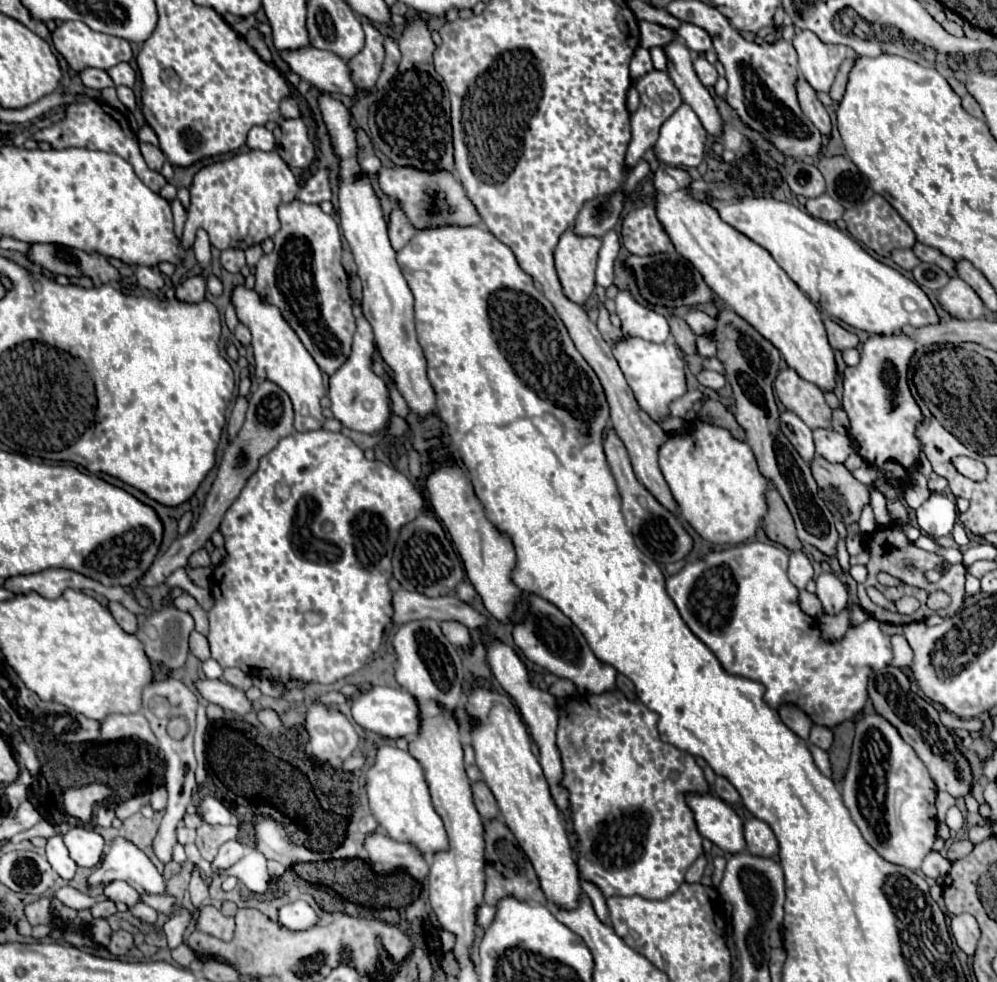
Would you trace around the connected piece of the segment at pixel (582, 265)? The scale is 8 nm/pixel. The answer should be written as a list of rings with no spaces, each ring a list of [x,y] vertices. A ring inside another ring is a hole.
[[[569,226],[555,248],[555,268],[565,296],[583,306],[595,288],[595,264],[601,238],[577,238]]]

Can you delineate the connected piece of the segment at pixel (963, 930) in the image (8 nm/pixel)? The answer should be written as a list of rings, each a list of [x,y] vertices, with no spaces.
[[[959,914],[951,918],[950,931],[953,934],[958,947],[967,954],[973,956],[981,936],[977,921],[971,914]]]

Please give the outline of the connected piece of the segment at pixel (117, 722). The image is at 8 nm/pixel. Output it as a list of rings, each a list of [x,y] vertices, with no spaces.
[[[109,714],[101,722],[101,740],[119,740],[119,738],[139,738],[155,746],[155,736],[151,734],[149,722],[143,714]]]

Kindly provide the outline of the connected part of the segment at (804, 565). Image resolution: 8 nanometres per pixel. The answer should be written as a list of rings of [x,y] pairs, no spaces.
[[[791,552],[789,556],[789,580],[799,590],[805,588],[805,584],[813,578],[813,566],[809,558],[803,552]]]

